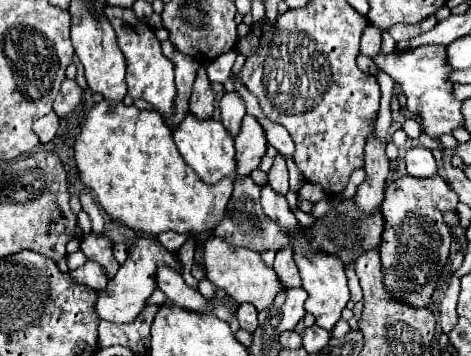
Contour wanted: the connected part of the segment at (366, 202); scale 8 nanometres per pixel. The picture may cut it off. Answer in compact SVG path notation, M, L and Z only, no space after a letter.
M374 133L368 137L366 143L366 179L358 187L354 195L354 203L364 215L372 215L380 209L382 199L384 199L384 189L386 189L386 179L388 179L388 157L384 153L384 141L378 141Z

